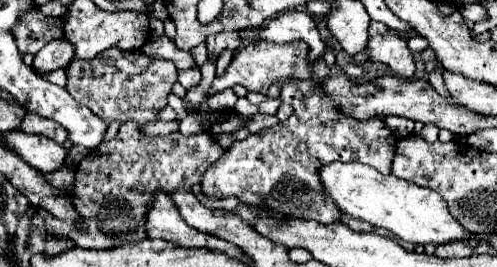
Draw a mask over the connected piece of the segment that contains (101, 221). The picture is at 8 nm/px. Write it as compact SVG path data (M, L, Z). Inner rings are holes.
M123 122L117 136L109 140L109 170L101 172L97 158L81 160L75 170L75 184L71 198L79 214L81 226L69 226L43 208L35 210L31 226L45 226L49 236L59 240L71 240L79 248L115 248L123 244L137 244L147 238L145 222L151 210L151 202L157 192L173 194L179 188L191 190L193 184L201 184L205 170L219 160L223 150L215 146L209 134L181 136L179 132L163 138L145 138L139 134L135 122Z

